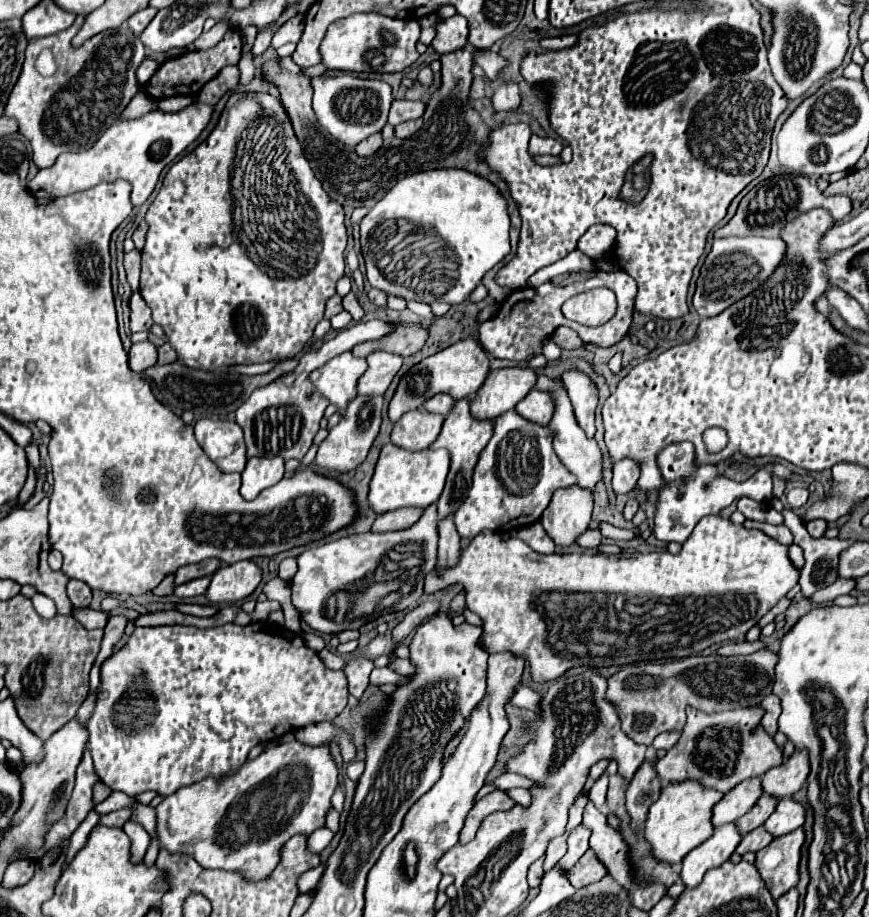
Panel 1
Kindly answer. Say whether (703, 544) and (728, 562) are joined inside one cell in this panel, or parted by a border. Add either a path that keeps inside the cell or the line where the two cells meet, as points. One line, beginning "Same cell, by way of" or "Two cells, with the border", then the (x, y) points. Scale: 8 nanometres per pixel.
Same cell, by way of (724, 547)

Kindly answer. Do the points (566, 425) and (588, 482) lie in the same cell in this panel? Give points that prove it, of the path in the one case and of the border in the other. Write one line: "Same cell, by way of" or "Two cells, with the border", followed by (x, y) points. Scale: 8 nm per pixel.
Same cell, by way of (575, 454)

